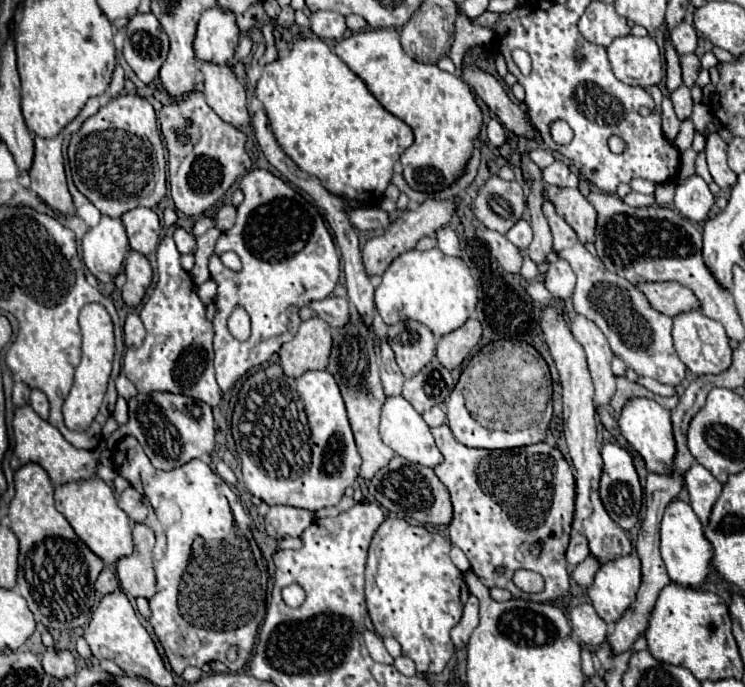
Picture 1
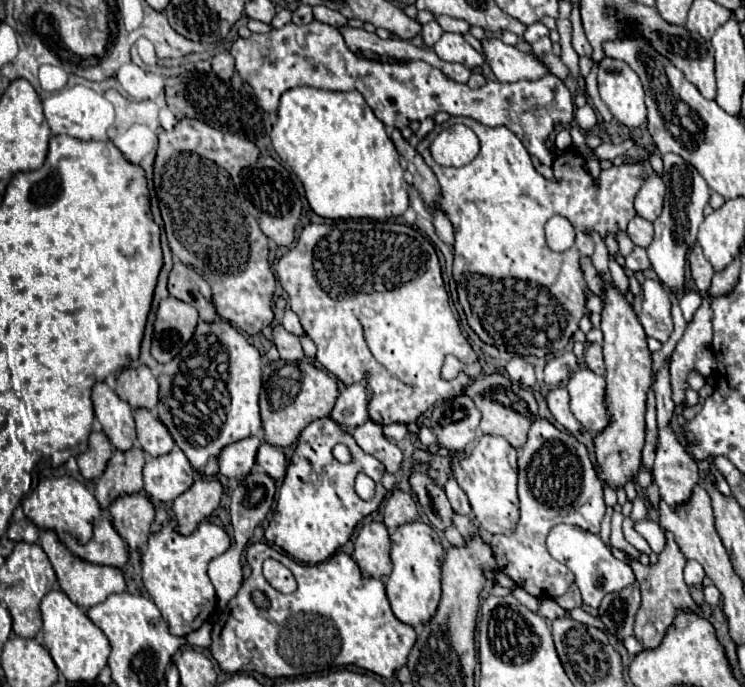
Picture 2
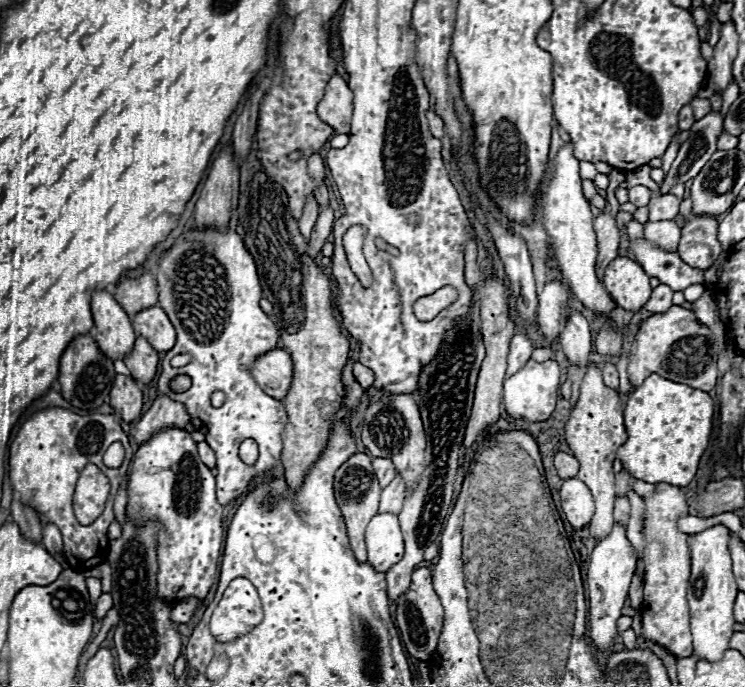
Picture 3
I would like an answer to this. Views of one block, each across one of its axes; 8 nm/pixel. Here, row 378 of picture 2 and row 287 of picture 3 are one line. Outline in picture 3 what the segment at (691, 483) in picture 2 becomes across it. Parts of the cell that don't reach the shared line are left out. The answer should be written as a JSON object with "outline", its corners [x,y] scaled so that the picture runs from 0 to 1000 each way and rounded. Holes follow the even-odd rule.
{"outline":[[[886,413],[875,422],[875,431],[872,431],[872,437],[867,440],[864,448],[872,451],[875,457],[883,457],[889,451],[897,451],[899,445],[902,445],[902,422],[899,422],[899,416]]]}

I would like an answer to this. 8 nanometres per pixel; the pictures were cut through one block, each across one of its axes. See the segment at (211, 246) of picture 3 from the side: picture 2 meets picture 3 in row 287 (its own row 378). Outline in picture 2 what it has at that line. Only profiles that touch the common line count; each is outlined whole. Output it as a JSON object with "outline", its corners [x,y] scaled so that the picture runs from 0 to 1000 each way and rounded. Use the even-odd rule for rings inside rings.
{"outline":[[[266,469],[266,477],[258,495],[242,509],[242,515],[226,530],[215,533],[212,541],[215,559],[215,585],[209,591],[212,611],[228,626],[234,646],[250,661],[258,681],[271,693],[290,696],[293,693],[293,661],[333,635],[341,635],[352,626],[346,574],[352,565],[352,524],[349,512],[306,469]]]}

